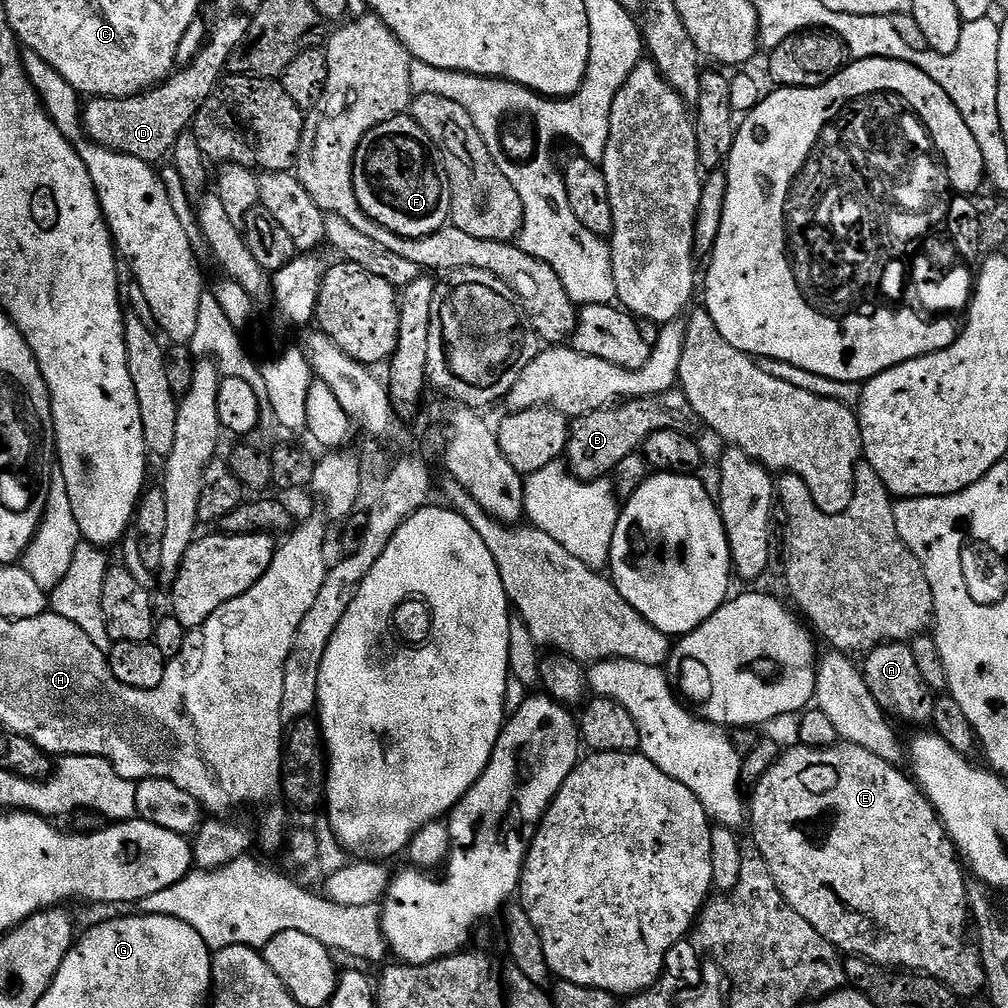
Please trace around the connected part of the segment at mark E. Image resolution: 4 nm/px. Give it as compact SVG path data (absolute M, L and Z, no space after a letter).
M837 742L831 748L795 747L789 752L787 749L777 758L774 766L770 766L766 774L762 774L762 778L751 789L752 800L750 796L750 824L752 820L752 832L756 835L755 851L766 862L776 887L784 895L784 901L794 910L798 910L798 914L802 914L802 918L806 918L806 922L810 922L810 926L814 926L814 930L818 930L818 934L822 934L831 944L835 944L841 950L847 949L846 947L856 948L857 954L869 956L873 960L871 962L873 965L885 970L908 968L904 970L912 974L931 976L933 980L939 980L940 983L945 984L960 998L983 993L988 983L984 959L980 957L979 947L974 946L973 941L972 944L968 941L970 884L969 881L964 881L965 869L962 867L961 857L948 836L944 824L940 821L940 815L936 813L928 797L920 791L916 781L905 773L904 777L896 769L897 765L893 761L884 760L877 752L871 752L857 744Z

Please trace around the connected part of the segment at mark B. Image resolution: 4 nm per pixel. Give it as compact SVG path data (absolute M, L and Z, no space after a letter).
M679 390L621 402L605 408L603 412L592 412L589 416L579 417L571 425L566 464L577 480L603 480L613 475L624 458L639 453L650 436L658 434L658 430L692 434L695 433L695 428L698 428L696 412Z

